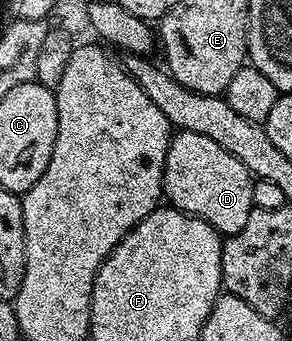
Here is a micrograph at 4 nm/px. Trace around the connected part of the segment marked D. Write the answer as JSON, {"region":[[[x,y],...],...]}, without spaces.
{"region":[[[182,129],[170,136],[161,180],[164,200],[172,208],[203,219],[218,233],[228,235],[243,231],[247,215],[251,215],[255,207],[254,180],[253,174],[235,159],[235,155],[231,155],[231,151],[223,151],[223,147],[207,139],[207,135],[195,135],[195,131]]]}

